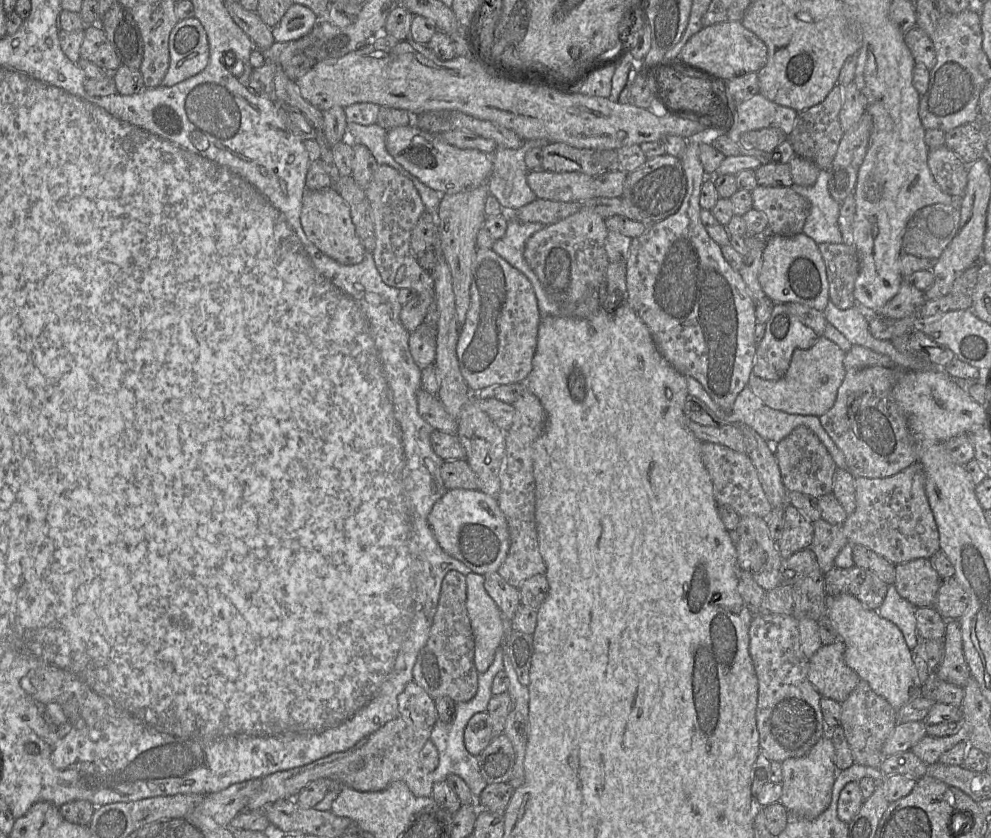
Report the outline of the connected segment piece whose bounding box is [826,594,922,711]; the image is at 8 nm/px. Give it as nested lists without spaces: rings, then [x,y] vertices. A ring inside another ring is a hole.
[[[850,594],[828,597],[826,615],[830,618],[839,639],[845,644],[844,661],[871,689],[883,697],[897,711],[917,695],[922,685],[918,683],[911,650],[901,630],[892,622],[879,616],[877,611],[865,608]]]

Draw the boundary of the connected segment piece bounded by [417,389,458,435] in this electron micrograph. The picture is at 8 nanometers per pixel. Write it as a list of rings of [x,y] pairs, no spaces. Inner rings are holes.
[[[420,389],[417,393],[417,402],[420,416],[430,426],[444,433],[457,434],[458,419],[448,414],[437,396]]]

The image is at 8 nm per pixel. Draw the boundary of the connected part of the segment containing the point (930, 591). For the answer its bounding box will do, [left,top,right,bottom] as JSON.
[894,558,942,607]

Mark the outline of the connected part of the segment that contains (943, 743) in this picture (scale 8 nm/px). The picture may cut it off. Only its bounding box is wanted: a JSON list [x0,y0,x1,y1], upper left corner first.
[910,724,967,765]

